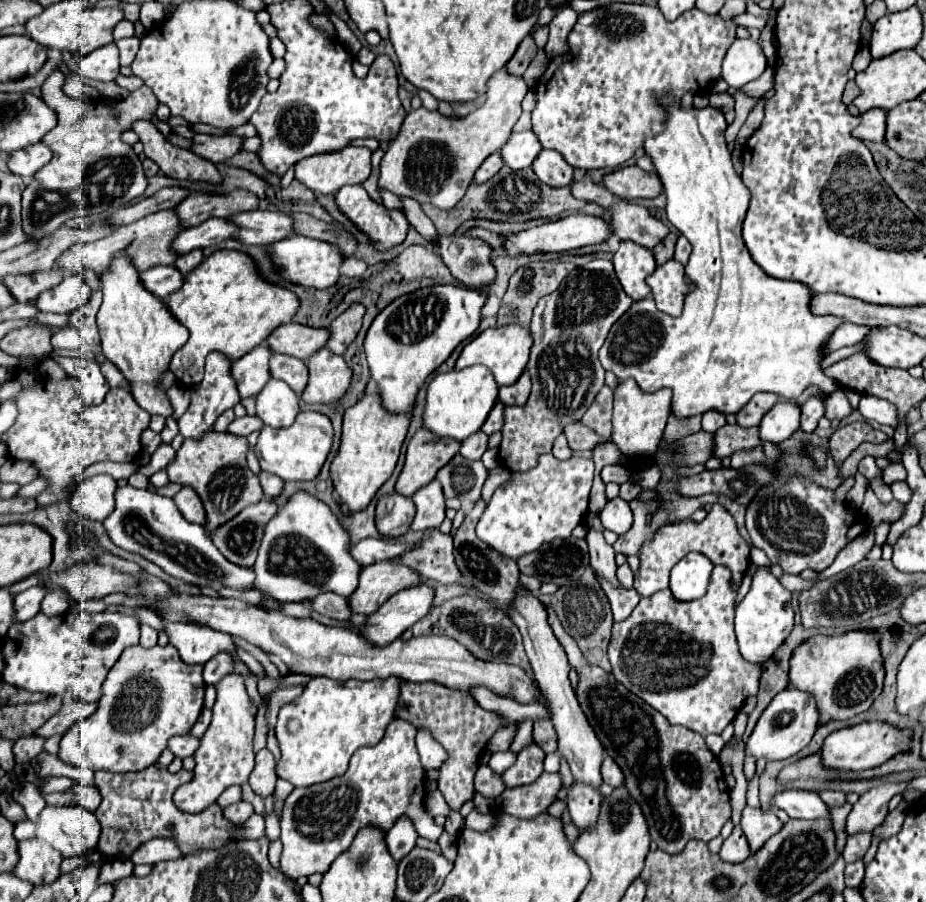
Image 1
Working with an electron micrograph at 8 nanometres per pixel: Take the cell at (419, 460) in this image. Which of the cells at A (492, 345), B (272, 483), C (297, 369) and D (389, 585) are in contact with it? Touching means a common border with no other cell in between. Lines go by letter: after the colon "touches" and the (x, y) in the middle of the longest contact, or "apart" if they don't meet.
A: apart
B: apart
C: apart
D: apart

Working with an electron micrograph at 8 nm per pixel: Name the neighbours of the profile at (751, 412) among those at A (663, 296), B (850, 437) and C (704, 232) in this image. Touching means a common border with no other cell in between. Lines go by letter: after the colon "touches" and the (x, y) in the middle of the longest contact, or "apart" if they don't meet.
A: apart
B: apart
C: touches (754, 396)

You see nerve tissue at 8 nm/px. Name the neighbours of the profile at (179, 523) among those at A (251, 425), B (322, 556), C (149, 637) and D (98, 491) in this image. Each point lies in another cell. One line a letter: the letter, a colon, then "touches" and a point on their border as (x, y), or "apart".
A: apart
B: touches (255, 576)
C: apart
D: touches (115, 503)

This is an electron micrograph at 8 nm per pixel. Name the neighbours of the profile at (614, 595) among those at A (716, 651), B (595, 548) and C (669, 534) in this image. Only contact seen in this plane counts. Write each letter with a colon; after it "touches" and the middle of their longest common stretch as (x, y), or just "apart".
A: touches (630, 612)
B: touches (606, 580)
C: touches (637, 591)

